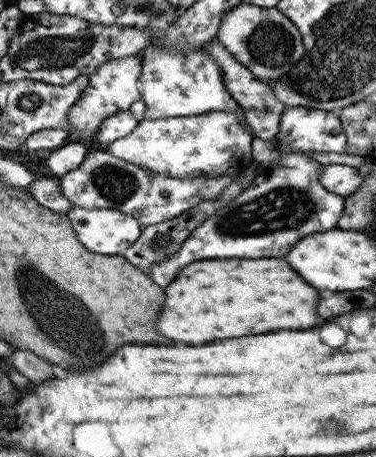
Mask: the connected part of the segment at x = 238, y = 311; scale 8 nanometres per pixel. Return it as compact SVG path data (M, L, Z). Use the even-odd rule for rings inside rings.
M217 259L217 261L195 261L187 265L173 285L167 287L169 301L157 321L157 329L173 341L187 345L207 345L217 339L261 335L277 329L311 329L317 321L319 293L307 285L285 259Z

